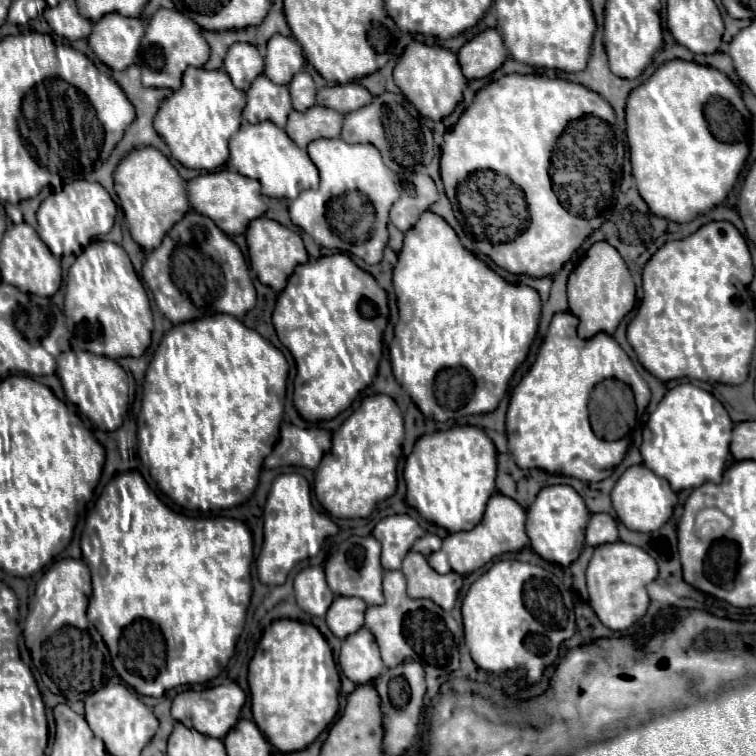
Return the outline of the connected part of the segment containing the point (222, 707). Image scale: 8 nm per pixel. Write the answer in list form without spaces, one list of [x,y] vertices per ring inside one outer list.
[[[237,683],[217,685],[217,687],[211,687],[211,689],[203,689],[203,691],[189,689],[189,691],[179,693],[173,699],[171,715],[179,723],[197,729],[203,735],[213,735],[213,737],[221,739],[221,737],[225,737],[225,731],[229,731],[229,727],[233,727],[233,723],[237,723],[237,717],[239,717],[243,703],[245,703],[245,691]]]

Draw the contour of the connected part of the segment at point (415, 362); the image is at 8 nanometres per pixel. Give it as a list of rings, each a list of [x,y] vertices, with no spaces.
[[[425,211],[405,233],[399,261],[393,269],[399,321],[389,345],[393,375],[421,413],[435,421],[459,419],[473,413],[491,413],[507,393],[507,385],[517,365],[525,361],[537,335],[541,299],[529,285],[513,285],[499,277],[487,263],[467,251],[451,225]]]

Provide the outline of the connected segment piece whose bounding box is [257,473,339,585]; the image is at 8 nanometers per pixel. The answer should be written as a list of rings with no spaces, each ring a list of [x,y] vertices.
[[[285,473],[273,481],[267,495],[263,519],[265,541],[257,559],[257,575],[265,585],[281,585],[297,561],[317,555],[323,541],[339,531],[339,527],[325,513],[313,507],[311,487],[307,479],[297,473]]]

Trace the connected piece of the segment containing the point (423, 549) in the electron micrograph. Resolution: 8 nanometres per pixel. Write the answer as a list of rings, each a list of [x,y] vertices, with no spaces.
[[[425,533],[421,539],[417,539],[417,543],[413,543],[413,549],[425,557],[429,557],[439,547],[441,547],[441,539],[437,535],[431,535],[431,533]]]

